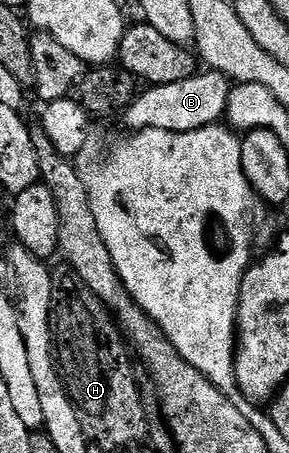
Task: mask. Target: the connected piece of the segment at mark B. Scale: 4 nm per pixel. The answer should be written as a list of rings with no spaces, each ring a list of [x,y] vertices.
[[[206,69],[178,82],[152,85],[144,89],[145,92],[142,91],[124,109],[121,119],[131,132],[157,129],[187,133],[189,130],[203,129],[207,125],[218,123],[226,115],[232,87],[227,76],[215,69]]]

